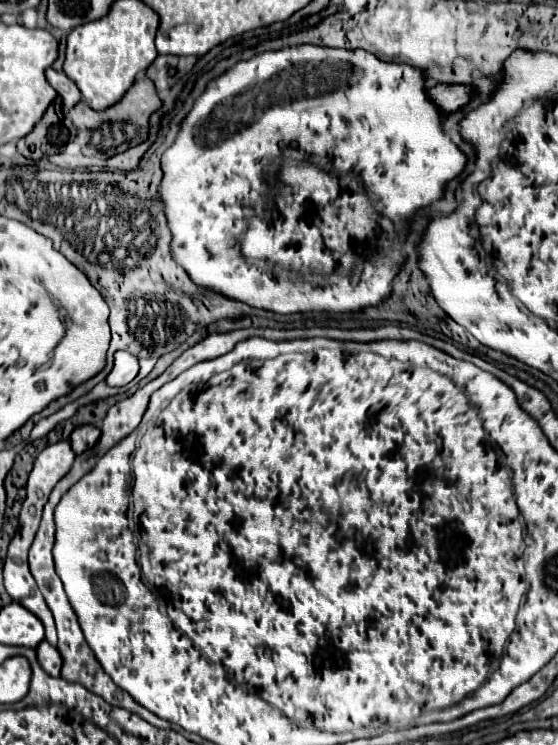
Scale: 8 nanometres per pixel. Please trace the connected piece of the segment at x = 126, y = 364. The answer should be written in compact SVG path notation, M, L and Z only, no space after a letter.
M119 350L115 354L115 366L111 370L111 374L107 376L107 384L109 386L125 386L129 384L139 372L139 364L137 364L137 358L125 350Z

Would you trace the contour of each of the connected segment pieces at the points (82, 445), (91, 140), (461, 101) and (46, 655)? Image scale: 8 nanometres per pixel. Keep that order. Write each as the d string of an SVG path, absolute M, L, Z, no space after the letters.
M79 426L79 428L75 428L71 438L69 438L71 446L73 446L73 452L83 454L85 450L93 448L97 444L99 436L101 436L101 430L95 428L95 426Z
M139 74L137 80L133 82L133 86L127 90L127 94L119 100L119 104L113 104L107 110L95 112L85 102L79 102L67 112L67 118L73 122L73 126L77 130L77 144L81 146L83 154L105 160L105 158L111 158L111 156L125 152L131 146L137 146L139 142L143 142L147 138L149 114L155 112L159 106L161 106L161 100L155 94L153 82L149 78L145 78L143 74Z
M435 84L433 88L429 88L429 92L441 112L457 112L467 102L471 102L471 96L475 96L475 90L463 84Z
M43 640L37 648L37 660L43 666L43 670L51 676L59 676L61 674L61 666L63 666L63 658L59 654L59 650L55 646L49 646L47 640Z

